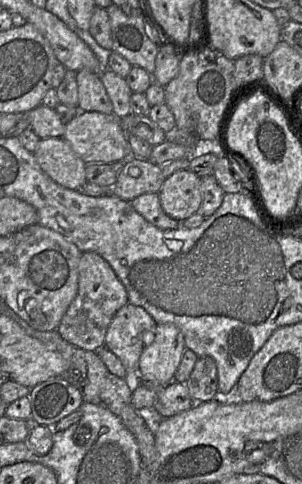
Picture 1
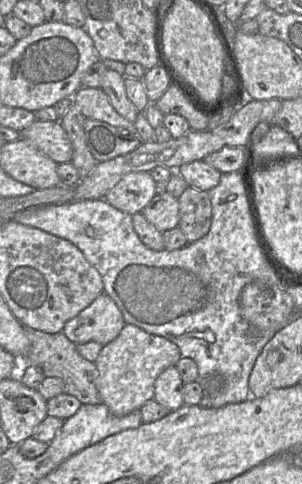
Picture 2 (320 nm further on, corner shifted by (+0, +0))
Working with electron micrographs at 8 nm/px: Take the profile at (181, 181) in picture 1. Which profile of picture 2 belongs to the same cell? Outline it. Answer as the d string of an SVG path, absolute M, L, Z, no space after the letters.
M168 192L156 194L141 213L160 232L176 228L179 225L178 199Z

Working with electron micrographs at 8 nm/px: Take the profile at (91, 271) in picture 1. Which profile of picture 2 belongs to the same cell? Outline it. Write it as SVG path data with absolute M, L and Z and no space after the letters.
M105 292L66 322L63 333L75 344L94 341L106 345L113 341L125 326L122 312Z

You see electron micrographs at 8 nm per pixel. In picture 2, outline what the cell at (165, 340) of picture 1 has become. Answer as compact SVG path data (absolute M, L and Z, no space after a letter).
M176 366L168 367L155 381L153 398L169 411L177 410L184 405L184 385Z

